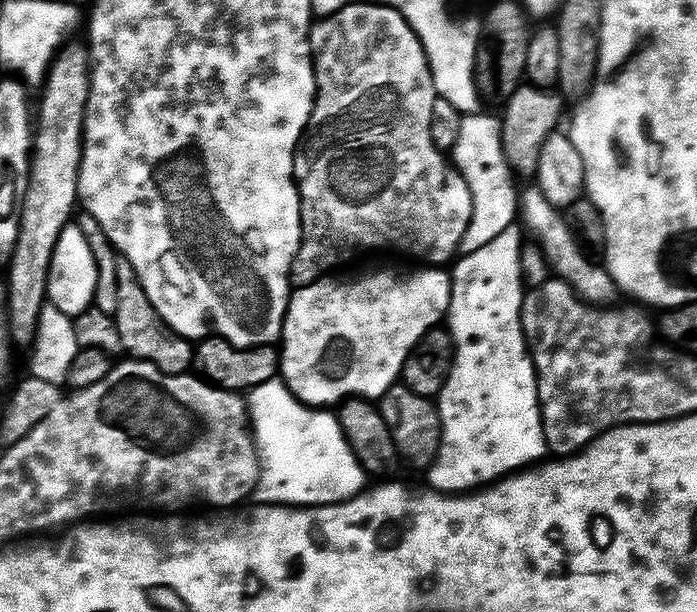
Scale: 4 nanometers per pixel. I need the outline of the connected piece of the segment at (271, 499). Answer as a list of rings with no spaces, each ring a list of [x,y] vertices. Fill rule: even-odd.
[[[280,378],[267,380],[262,386],[251,389],[247,393],[246,403],[250,413],[252,435],[256,441],[256,453],[260,456],[260,481],[256,484],[254,493],[256,504],[282,504],[285,506],[299,506],[301,508],[317,508],[319,504],[341,504],[343,500],[353,500],[354,497],[359,496],[361,492],[365,491],[366,483],[364,484],[364,480],[366,481],[366,473],[364,468],[356,460],[351,446],[348,445],[348,439],[344,436],[339,419],[333,413],[331,416],[331,411],[310,408],[308,405],[303,404],[301,400],[296,399],[293,392],[284,385],[283,379]]]

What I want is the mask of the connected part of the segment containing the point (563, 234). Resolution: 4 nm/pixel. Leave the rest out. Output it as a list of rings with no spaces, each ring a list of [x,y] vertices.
[[[539,187],[523,189],[519,197],[518,205],[519,215],[523,218],[523,227],[532,231],[535,243],[544,254],[548,262],[549,269],[559,279],[562,279],[571,286],[580,296],[580,299],[593,306],[612,306],[617,303],[618,289],[614,278],[608,273],[607,267],[603,263],[595,264],[593,257],[581,248],[580,244],[574,238],[570,230],[567,219],[562,215],[561,209],[556,208],[545,198]]]

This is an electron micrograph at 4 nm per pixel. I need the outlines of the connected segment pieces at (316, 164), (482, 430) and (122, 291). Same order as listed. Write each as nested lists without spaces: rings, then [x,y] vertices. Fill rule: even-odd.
[[[349,2],[333,16],[323,17],[313,27],[311,42],[316,65],[317,109],[315,120],[312,120],[312,136],[307,136],[308,148],[304,148],[304,160],[300,160],[300,176],[304,176],[304,195],[300,200],[308,200],[308,204],[300,204],[304,241],[300,243],[296,261],[292,263],[291,283],[303,286],[327,277],[331,273],[328,272],[331,268],[336,268],[343,262],[344,251],[347,248],[393,248],[396,252],[417,256],[418,259],[424,260],[420,262],[427,262],[432,266],[447,265],[447,260],[451,261],[465,243],[464,235],[471,222],[472,198],[463,174],[450,163],[449,157],[440,151],[432,137],[432,107],[438,99],[438,93],[422,42],[414,34],[404,15],[396,8],[389,8],[384,2],[380,4]]]
[[[526,344],[457,346],[452,373],[440,391],[438,407],[444,437],[440,440],[440,467],[430,480],[436,486],[448,484],[449,493],[468,494],[491,486],[549,455],[544,437],[542,384]]]
[[[126,262],[119,263],[117,270],[118,308],[115,312],[117,330],[120,332],[122,348],[137,360],[148,360],[161,368],[180,374],[194,364],[194,350],[189,341],[165,328],[160,316],[153,308],[135,272]],[[128,351],[128,352],[126,352]]]

